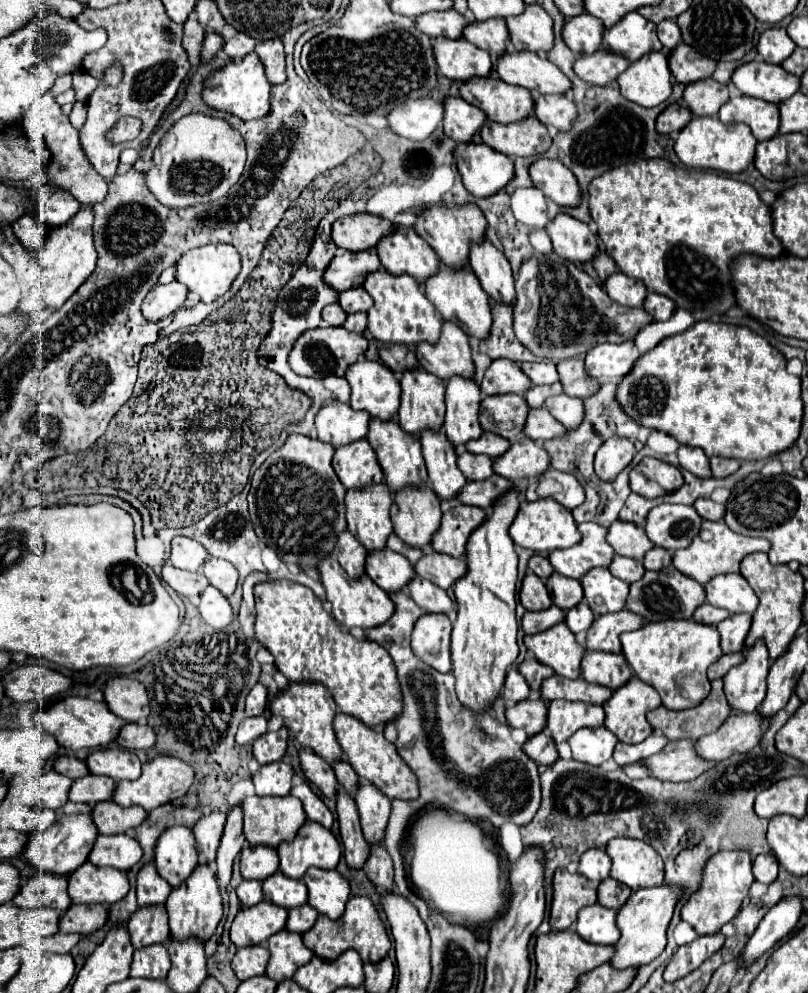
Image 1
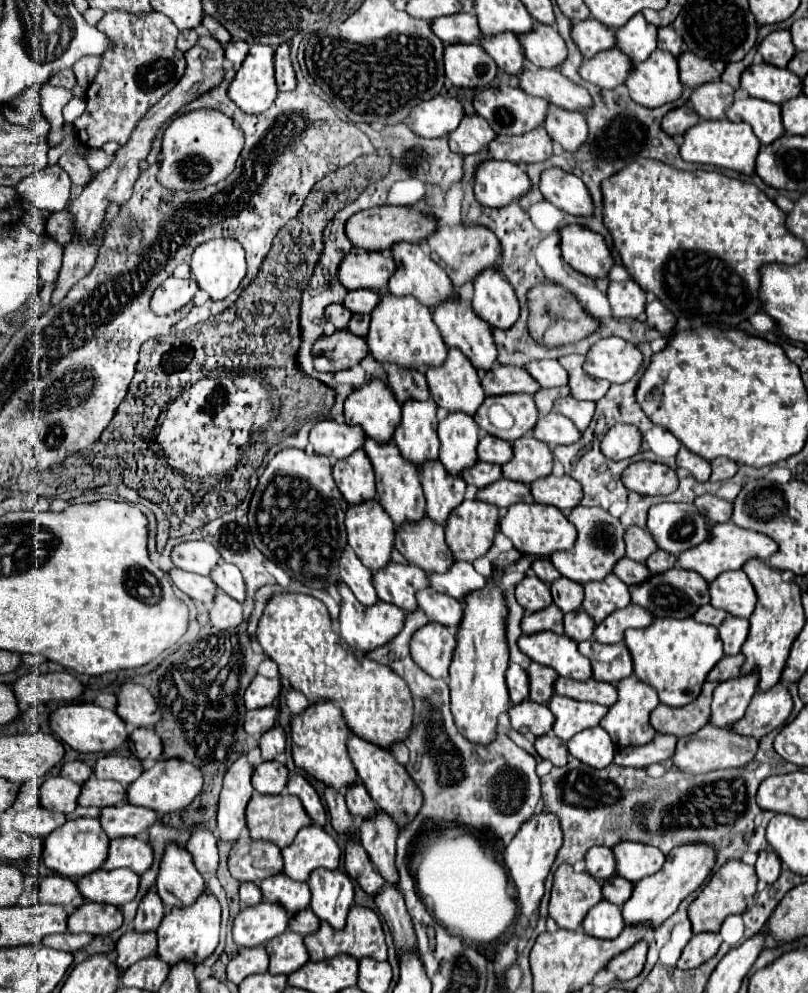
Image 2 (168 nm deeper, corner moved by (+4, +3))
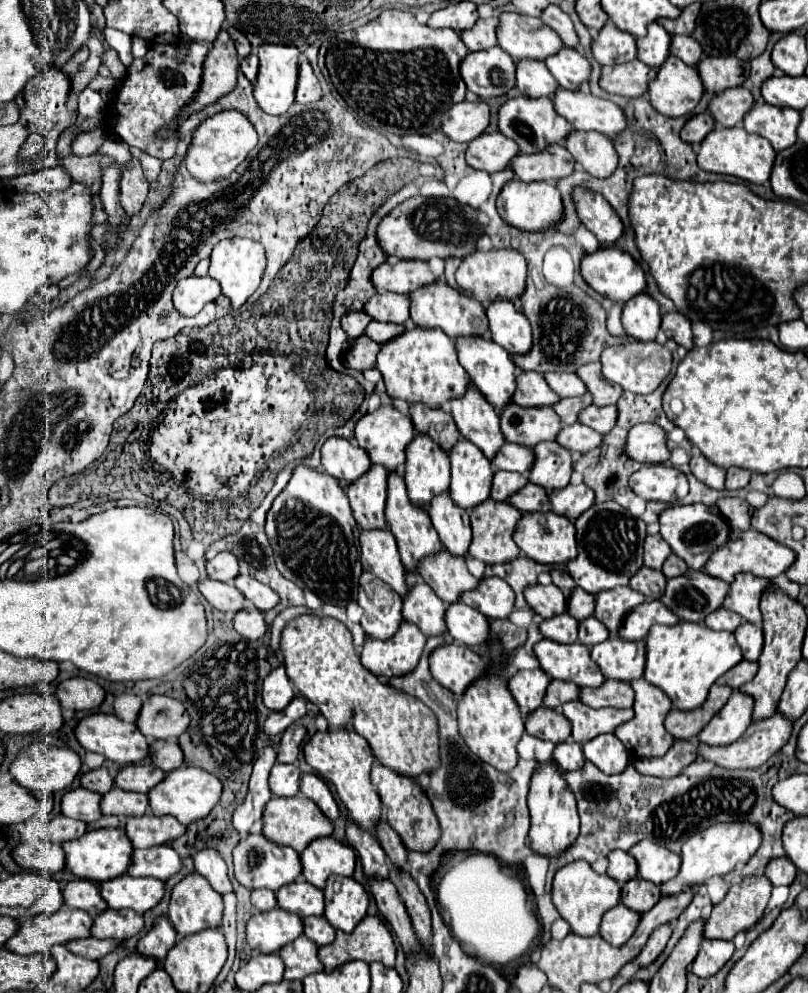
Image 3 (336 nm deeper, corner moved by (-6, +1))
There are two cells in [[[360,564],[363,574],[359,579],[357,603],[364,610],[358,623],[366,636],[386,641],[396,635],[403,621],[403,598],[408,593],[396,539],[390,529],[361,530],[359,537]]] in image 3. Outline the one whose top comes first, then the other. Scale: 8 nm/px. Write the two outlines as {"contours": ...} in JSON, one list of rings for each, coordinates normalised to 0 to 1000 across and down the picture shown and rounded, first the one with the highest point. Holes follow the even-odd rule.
{"contours":[[[[459,533],[455,535],[447,534],[447,539],[444,541],[444,551],[446,551],[446,568],[448,569],[449,576],[458,576],[484,593],[490,595],[495,602],[502,601],[505,597],[505,590],[500,584],[500,570],[498,570],[493,551],[490,548],[490,543],[483,533]]],[[[458,576],[444,583],[442,607],[450,614],[443,627],[453,640],[478,646],[490,639],[499,625],[499,602]]]]}

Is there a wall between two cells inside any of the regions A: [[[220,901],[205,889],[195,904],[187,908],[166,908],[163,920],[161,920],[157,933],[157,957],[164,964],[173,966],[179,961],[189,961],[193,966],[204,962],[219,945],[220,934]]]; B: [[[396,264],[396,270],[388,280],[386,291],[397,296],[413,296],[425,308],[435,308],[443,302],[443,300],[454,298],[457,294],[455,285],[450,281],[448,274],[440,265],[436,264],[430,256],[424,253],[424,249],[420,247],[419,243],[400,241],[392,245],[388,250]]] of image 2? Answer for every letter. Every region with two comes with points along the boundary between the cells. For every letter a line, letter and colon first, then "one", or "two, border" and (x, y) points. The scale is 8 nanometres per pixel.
A: one
B: one

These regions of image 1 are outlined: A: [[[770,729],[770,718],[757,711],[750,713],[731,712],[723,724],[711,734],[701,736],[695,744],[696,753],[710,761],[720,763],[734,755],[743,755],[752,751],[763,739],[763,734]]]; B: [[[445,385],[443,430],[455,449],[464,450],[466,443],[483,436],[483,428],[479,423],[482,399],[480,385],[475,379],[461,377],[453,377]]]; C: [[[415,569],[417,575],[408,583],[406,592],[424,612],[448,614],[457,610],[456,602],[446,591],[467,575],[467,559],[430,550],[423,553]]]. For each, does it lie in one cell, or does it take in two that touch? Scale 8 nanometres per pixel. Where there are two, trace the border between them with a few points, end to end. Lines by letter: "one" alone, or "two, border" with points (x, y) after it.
A: one
B: one
C: two, border (417, 575), (428, 579), (446, 590)

